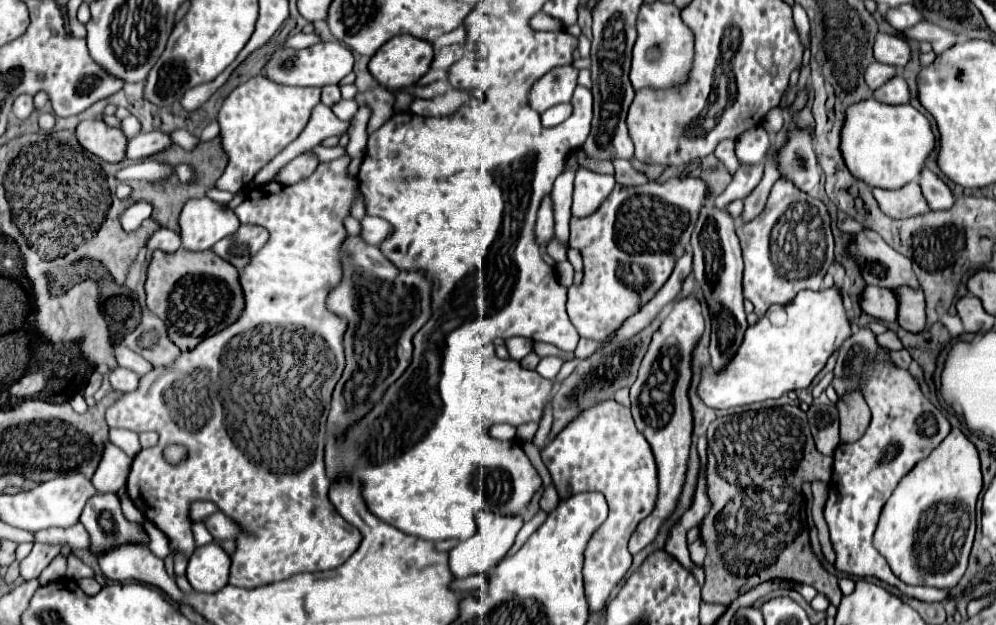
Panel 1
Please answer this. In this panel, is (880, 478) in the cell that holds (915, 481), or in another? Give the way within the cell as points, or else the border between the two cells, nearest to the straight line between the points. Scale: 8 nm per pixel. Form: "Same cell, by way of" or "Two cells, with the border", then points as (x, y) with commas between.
Two cells, with the border (889, 499), (897, 485), (901, 482), (901, 479), (904, 479), (905, 475), (908, 475), (913, 470), (913, 467), (917, 466), (917, 463), (920, 463)

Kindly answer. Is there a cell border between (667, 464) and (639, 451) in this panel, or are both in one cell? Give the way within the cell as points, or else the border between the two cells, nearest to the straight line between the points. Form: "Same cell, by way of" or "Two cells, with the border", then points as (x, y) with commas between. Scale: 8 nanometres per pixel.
Two cells, with the border (630, 408), (637, 429), (645, 436), (653, 450), (658, 469), (658, 499), (655, 510), (639, 523), (632, 536)

